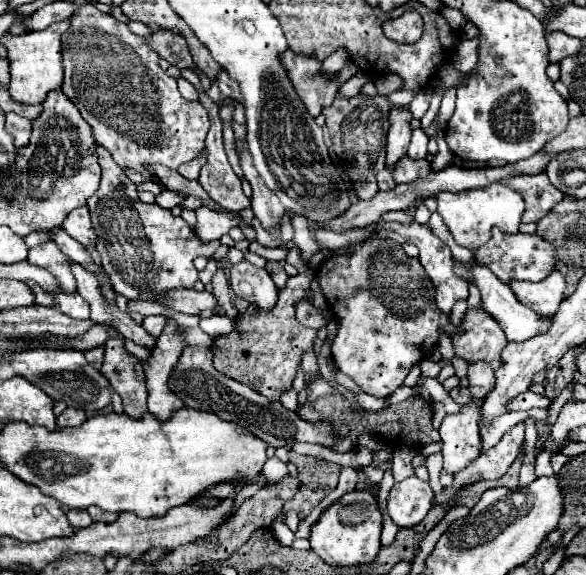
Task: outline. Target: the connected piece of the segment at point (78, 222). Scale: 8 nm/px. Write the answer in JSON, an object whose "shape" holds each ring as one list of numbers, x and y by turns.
{"shape":[[76,208,76,210,72,210,68,216,66,216,66,220,64,220,64,224,62,224,62,228,74,238,74,240,78,240,82,246,94,246,94,242,96,242,96,232,94,232,94,226,92,226,92,222,90,222,90,214,88,214,88,208]]}

